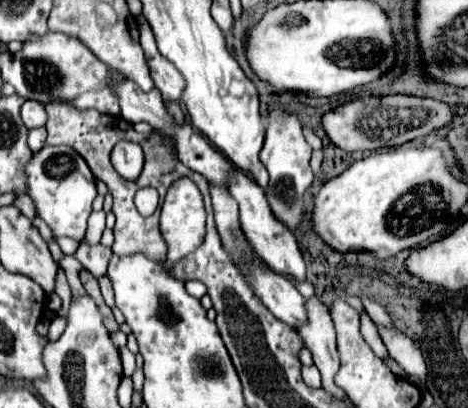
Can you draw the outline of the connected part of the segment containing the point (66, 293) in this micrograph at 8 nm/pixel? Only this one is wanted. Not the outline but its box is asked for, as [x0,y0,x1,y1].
[55,267,71,316]

